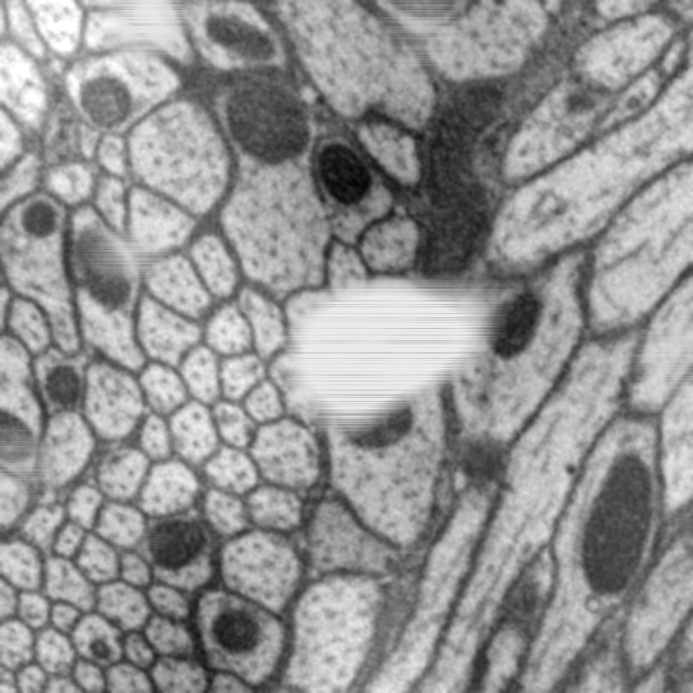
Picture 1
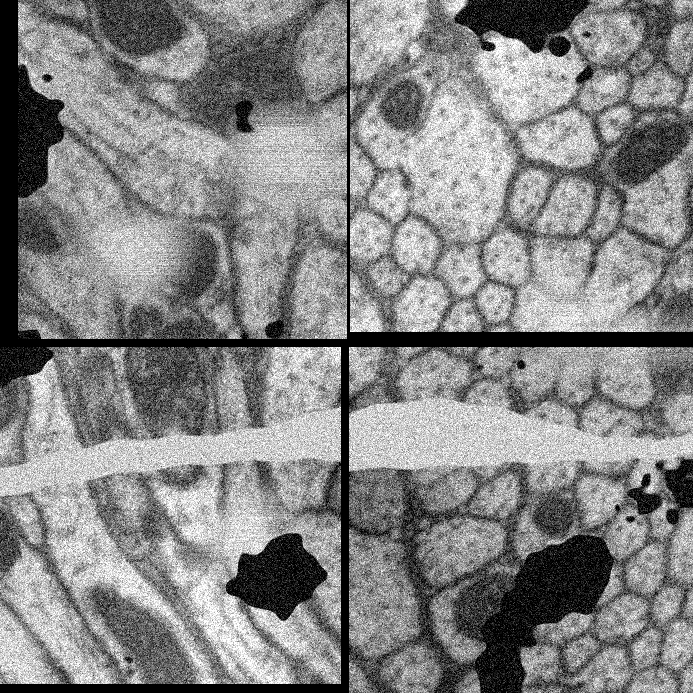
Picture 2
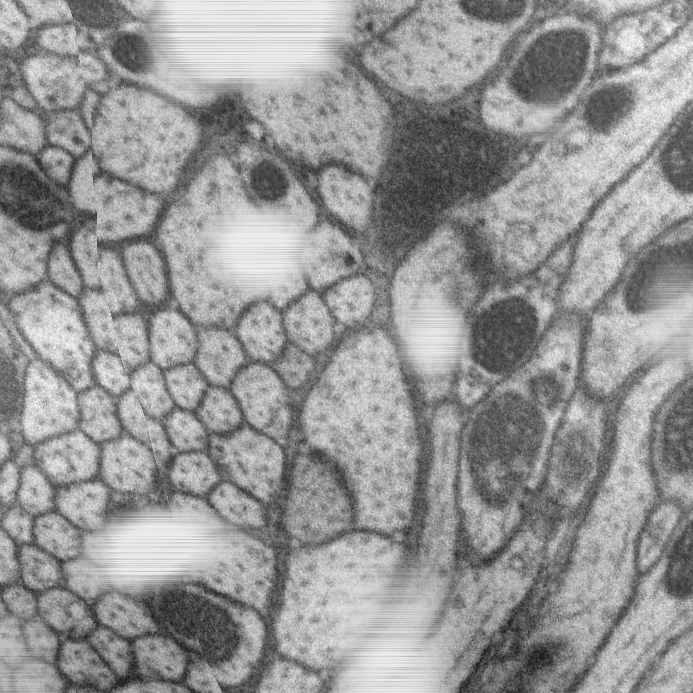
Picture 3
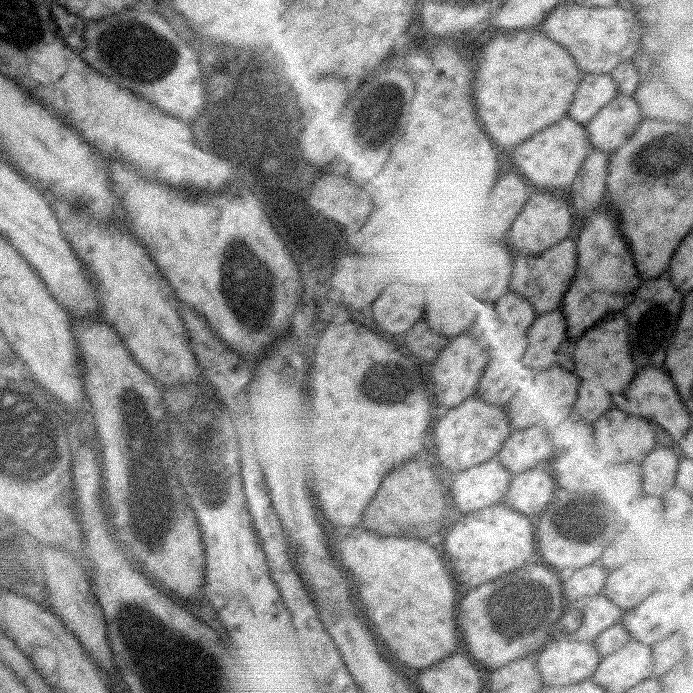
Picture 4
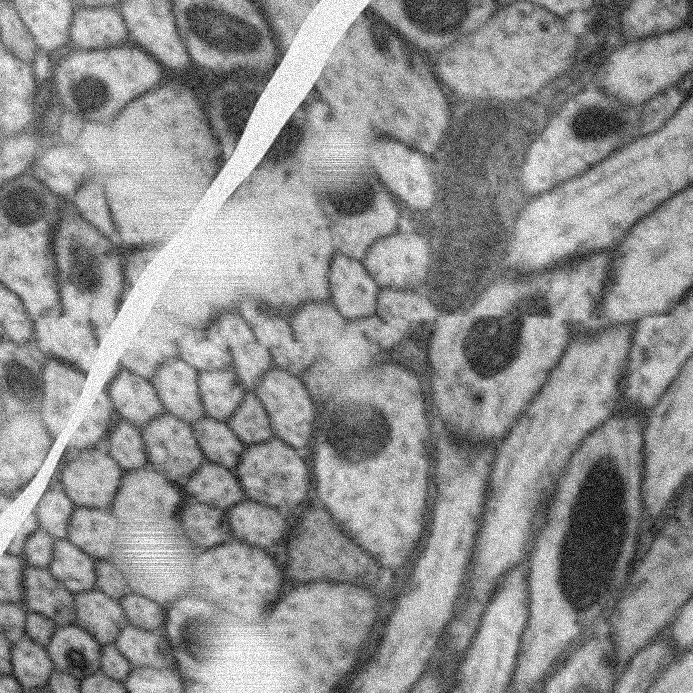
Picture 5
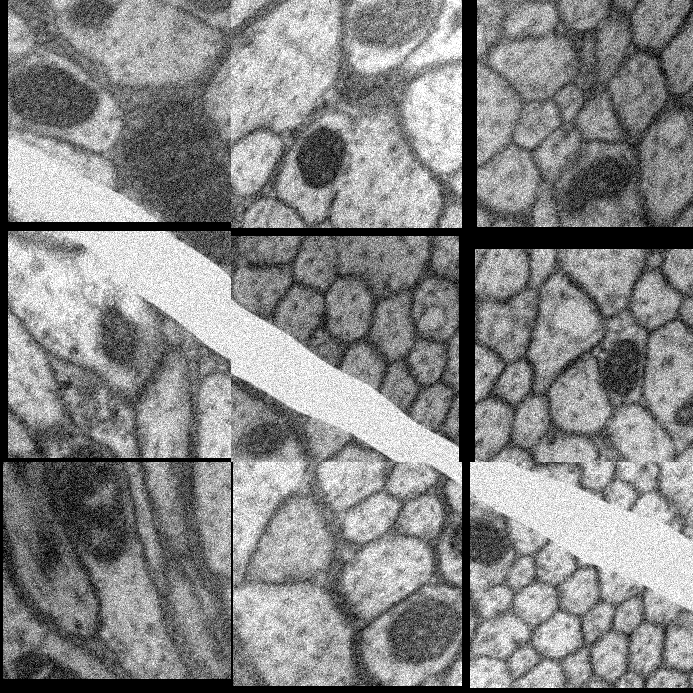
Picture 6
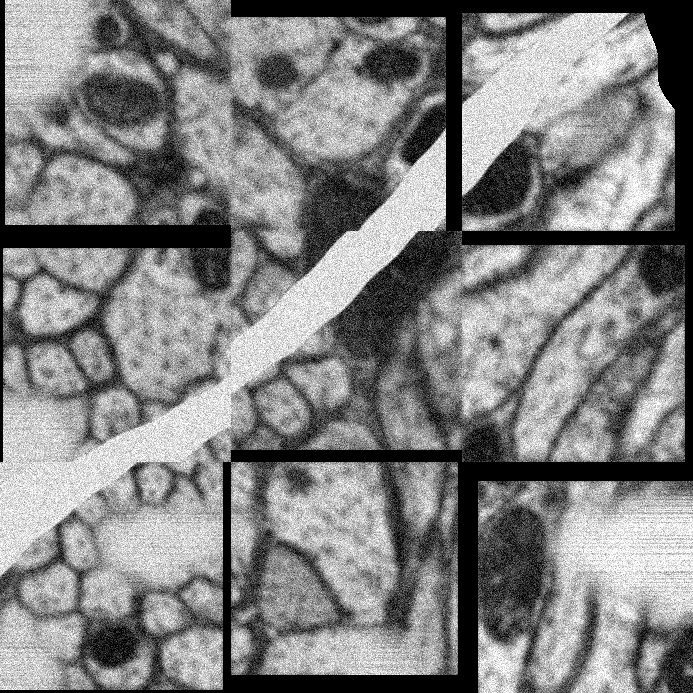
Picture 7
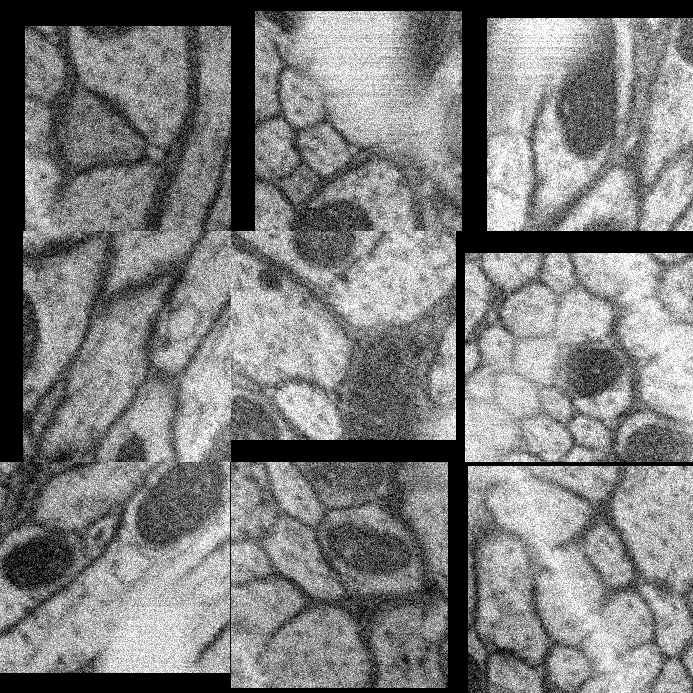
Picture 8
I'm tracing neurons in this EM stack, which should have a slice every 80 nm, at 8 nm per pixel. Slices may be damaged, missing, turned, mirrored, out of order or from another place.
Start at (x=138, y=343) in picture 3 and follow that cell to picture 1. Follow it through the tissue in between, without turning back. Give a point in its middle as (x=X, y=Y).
(x=165, y=337)

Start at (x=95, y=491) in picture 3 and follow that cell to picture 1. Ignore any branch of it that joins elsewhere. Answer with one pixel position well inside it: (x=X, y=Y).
(x=121, y=525)

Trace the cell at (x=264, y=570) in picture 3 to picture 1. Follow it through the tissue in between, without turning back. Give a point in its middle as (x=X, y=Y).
(x=261, y=565)

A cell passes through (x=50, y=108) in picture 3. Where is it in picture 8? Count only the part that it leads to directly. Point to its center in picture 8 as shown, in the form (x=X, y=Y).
(x=240, y=619)

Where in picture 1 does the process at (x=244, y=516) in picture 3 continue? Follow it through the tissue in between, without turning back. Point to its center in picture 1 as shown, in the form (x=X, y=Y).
(x=275, y=509)

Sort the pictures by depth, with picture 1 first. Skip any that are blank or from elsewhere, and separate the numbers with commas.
1, 5, 8, 4, 6, 7, 2, 3

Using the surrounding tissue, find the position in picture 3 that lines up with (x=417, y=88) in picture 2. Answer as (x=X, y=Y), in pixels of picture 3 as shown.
(x=253, y=163)

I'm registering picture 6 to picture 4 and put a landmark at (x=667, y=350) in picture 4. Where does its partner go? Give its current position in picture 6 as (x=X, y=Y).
(x=641, y=381)

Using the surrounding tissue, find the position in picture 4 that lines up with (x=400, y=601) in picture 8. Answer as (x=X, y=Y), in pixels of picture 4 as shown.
(x=447, y=33)

